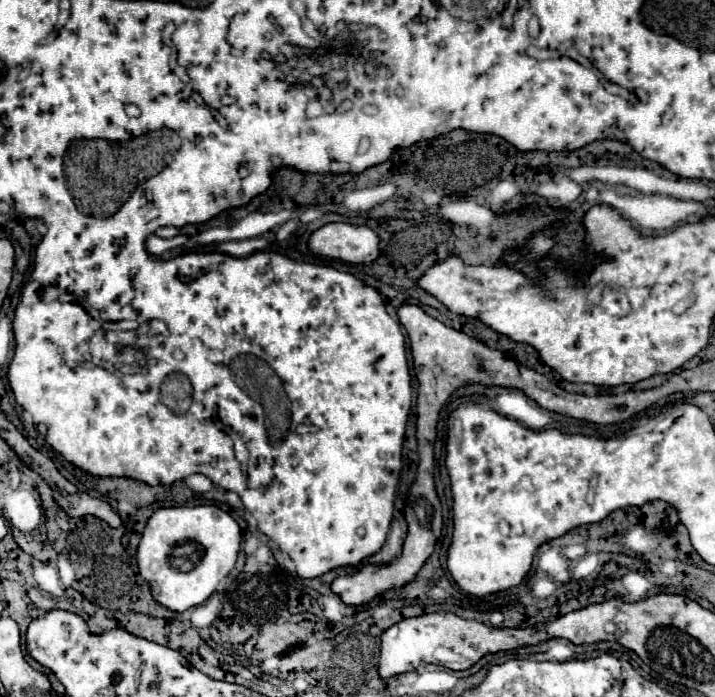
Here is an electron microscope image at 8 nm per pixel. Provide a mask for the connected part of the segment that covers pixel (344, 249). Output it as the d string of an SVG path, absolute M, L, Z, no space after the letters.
M333 222L309 236L309 250L349 264L369 264L379 256L379 236L367 226Z

